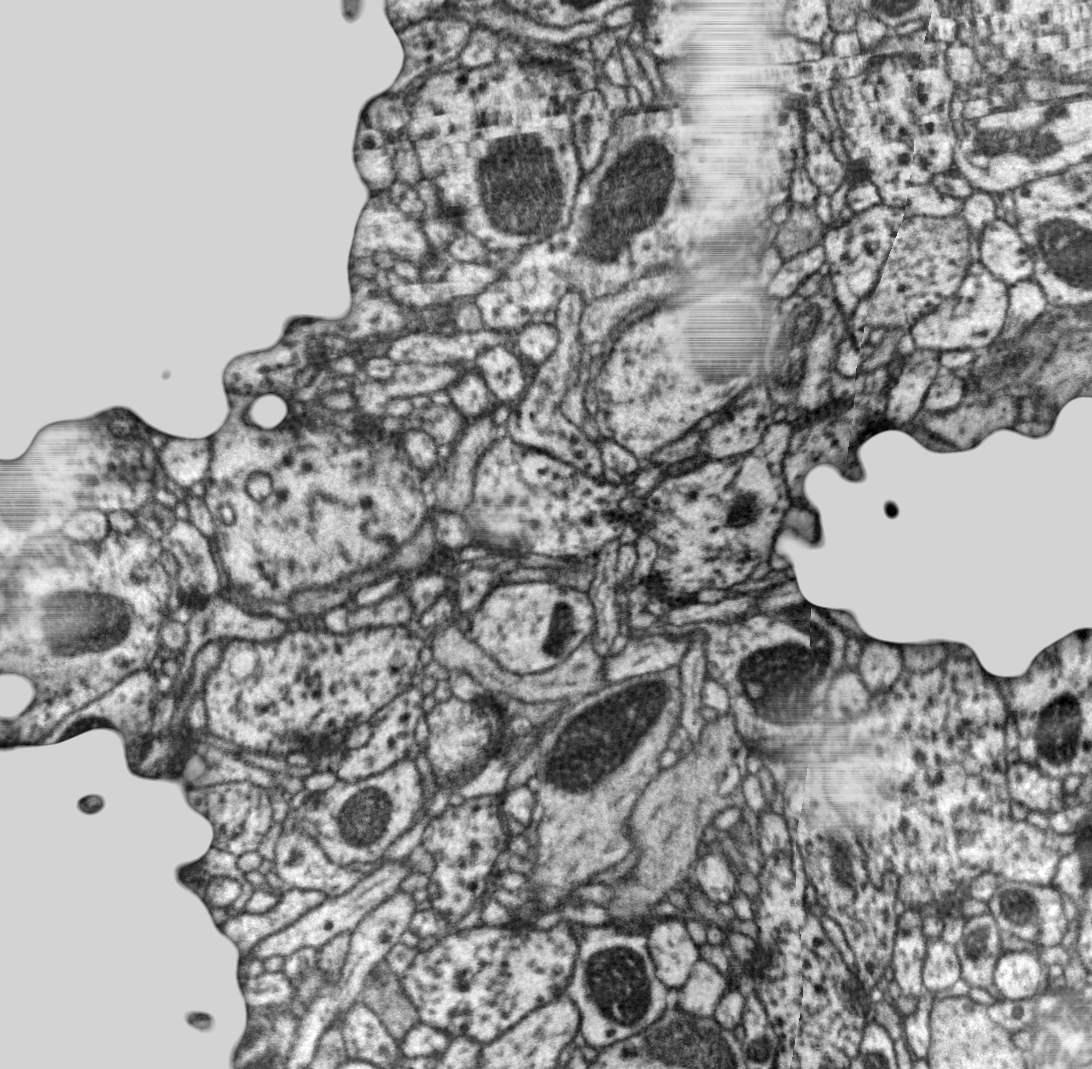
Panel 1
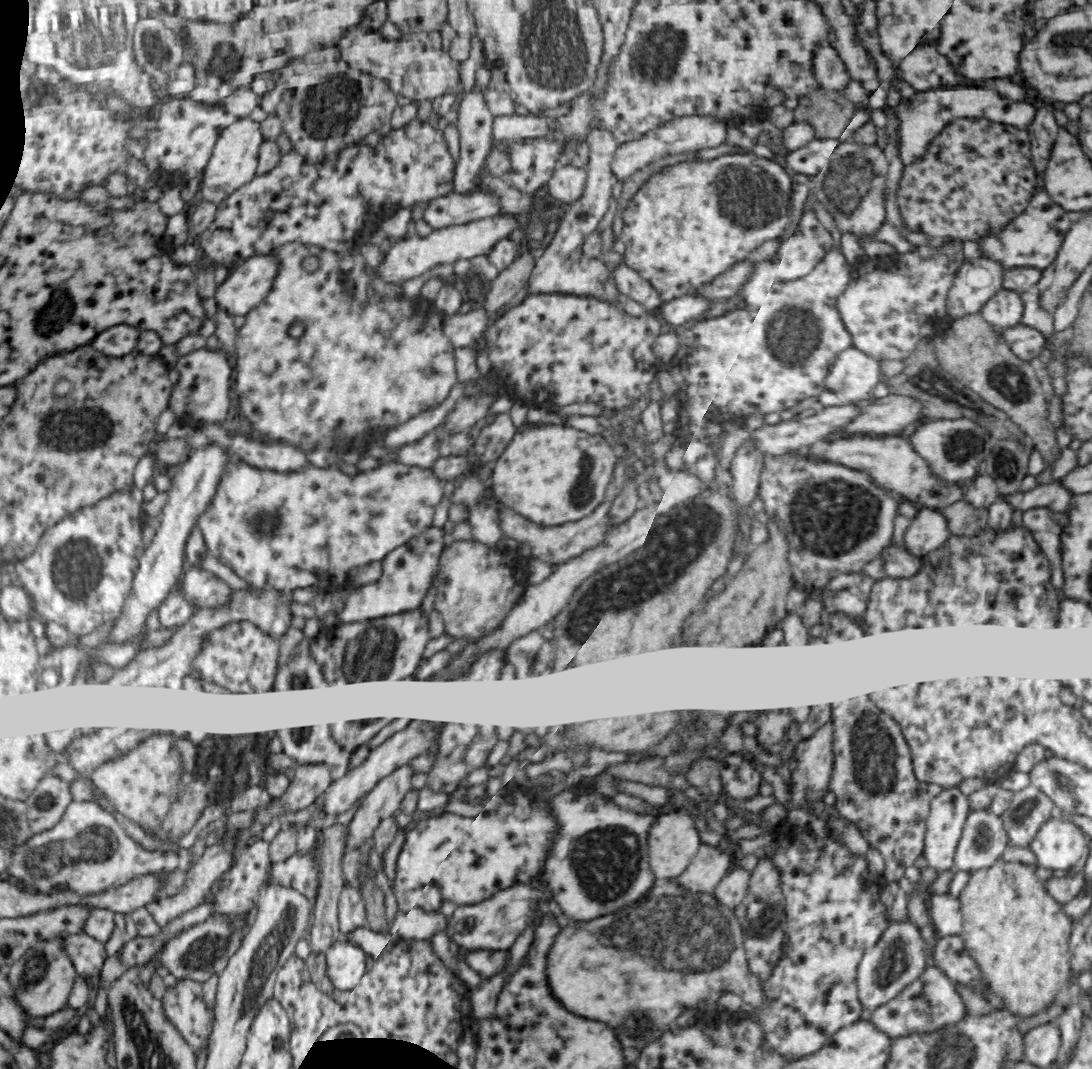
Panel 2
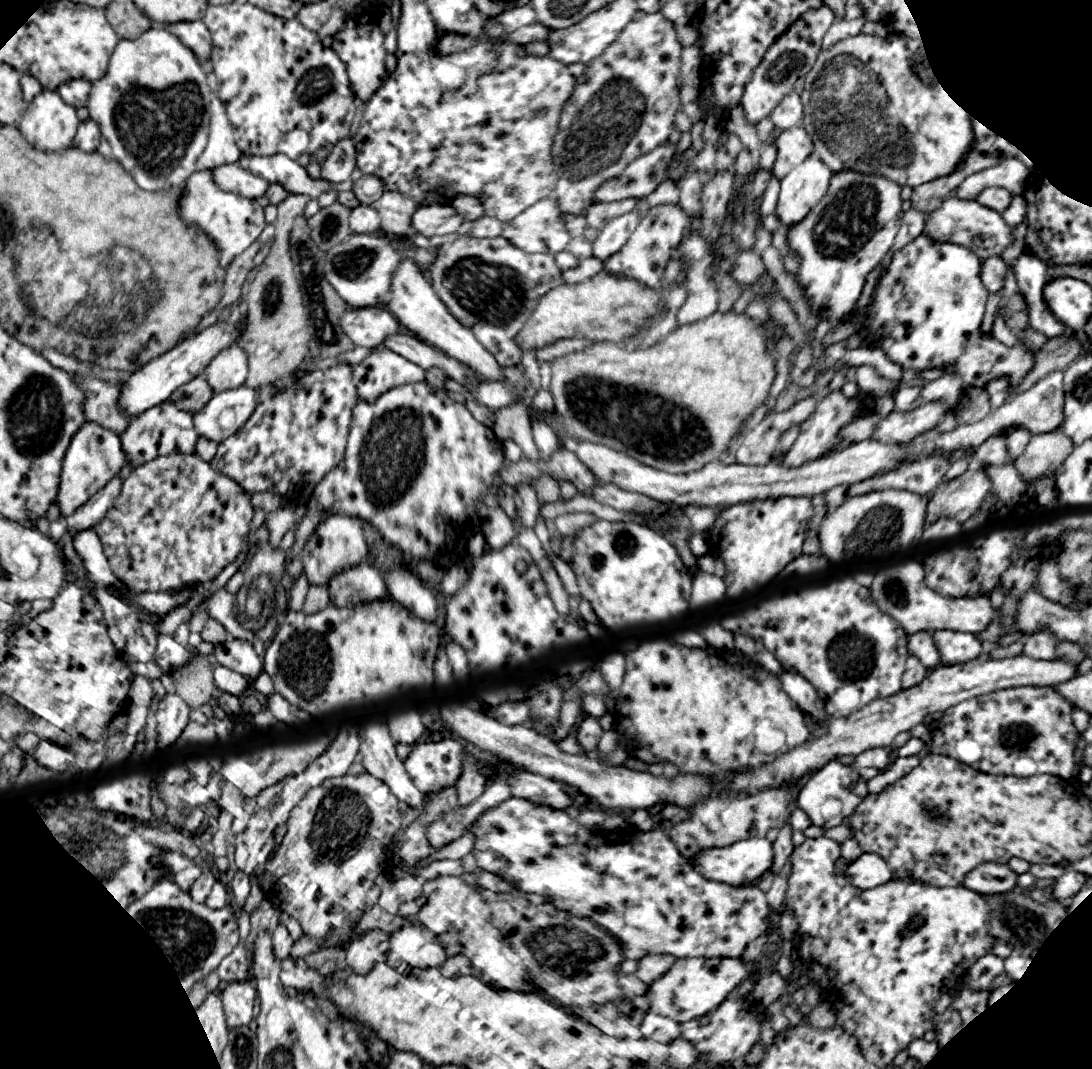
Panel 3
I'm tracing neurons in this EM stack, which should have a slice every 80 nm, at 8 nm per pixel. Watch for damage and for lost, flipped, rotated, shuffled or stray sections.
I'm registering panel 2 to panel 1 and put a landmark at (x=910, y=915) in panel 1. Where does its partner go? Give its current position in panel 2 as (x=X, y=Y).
(x=949, y=797)

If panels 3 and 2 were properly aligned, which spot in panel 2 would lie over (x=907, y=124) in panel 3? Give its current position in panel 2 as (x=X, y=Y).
(x=611, y=963)

